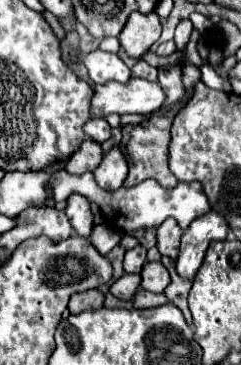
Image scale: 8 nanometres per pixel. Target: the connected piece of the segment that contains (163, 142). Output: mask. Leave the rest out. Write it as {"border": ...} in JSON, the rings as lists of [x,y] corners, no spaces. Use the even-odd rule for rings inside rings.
{"border":[[[159,116],[159,118],[151,118],[149,122],[143,124],[127,124],[123,128],[123,146],[125,146],[125,154],[129,156],[129,176],[125,180],[125,186],[133,186],[139,184],[147,178],[155,178],[159,180],[161,186],[165,188],[173,188],[179,180],[171,174],[171,170],[167,168],[167,152],[169,152],[169,122],[173,122],[173,116]]]}

